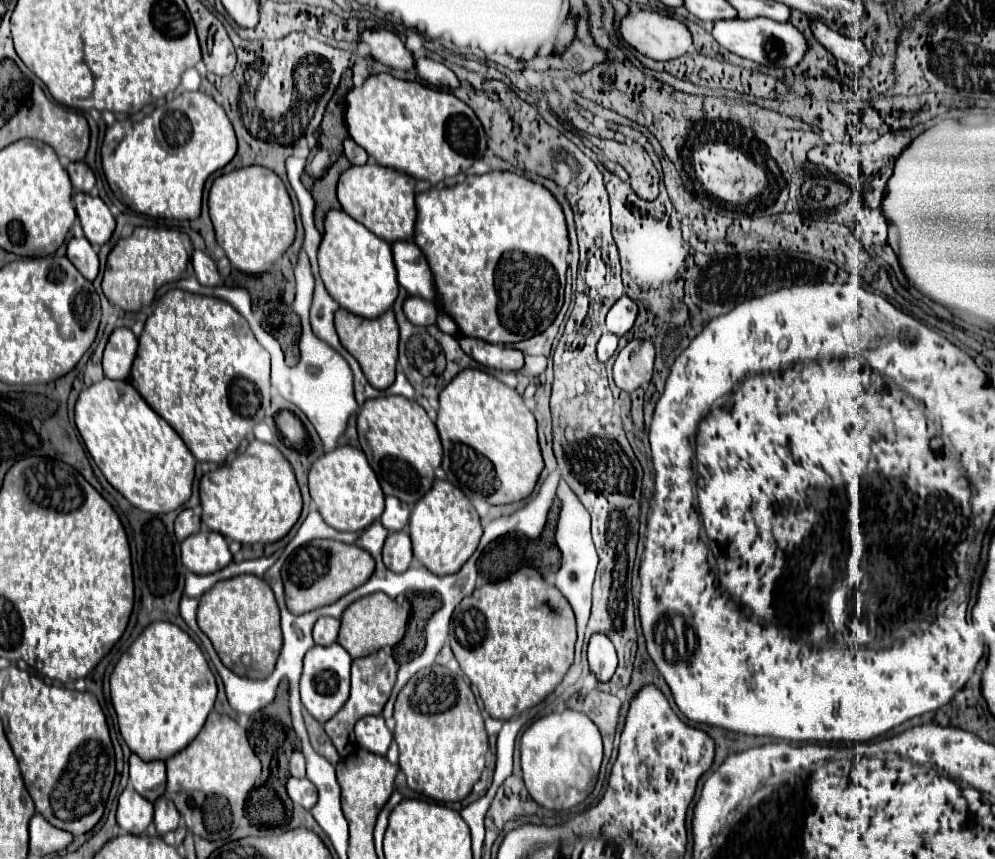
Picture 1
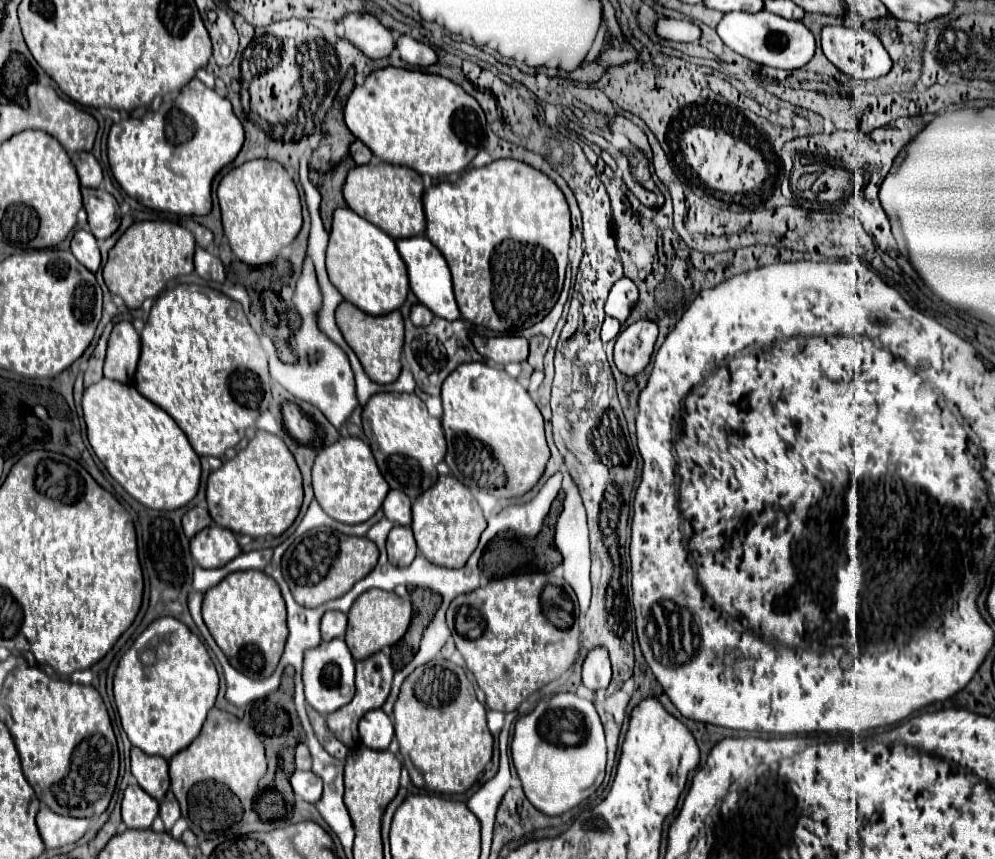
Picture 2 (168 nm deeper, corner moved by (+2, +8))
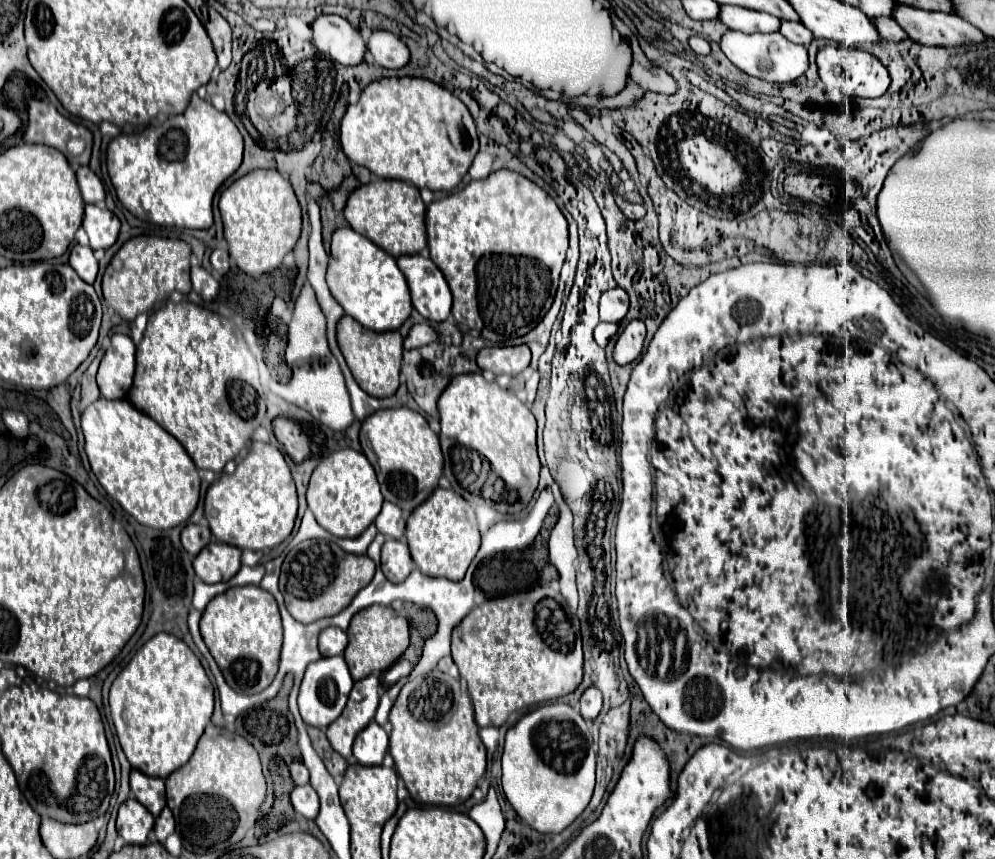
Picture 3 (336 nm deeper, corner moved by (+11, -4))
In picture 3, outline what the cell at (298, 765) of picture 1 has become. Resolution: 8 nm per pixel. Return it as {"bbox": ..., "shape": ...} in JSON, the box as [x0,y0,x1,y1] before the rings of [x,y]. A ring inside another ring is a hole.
{"bbox":[289,761,309,785],"shape":[[[293,761],[293,763],[289,765],[289,769],[291,769],[291,777],[293,777],[295,785],[305,785],[305,783],[309,783],[309,771],[307,771],[307,767],[305,767],[301,761]]]}

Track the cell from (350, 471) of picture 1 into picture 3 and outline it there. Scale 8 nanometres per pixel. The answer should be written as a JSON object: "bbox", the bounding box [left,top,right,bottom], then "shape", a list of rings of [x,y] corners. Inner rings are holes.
{"bbox":[307,449,383,537],"shape":[[[339,449],[325,457],[313,471],[307,505],[313,511],[317,523],[335,537],[357,537],[361,535],[379,515],[383,505],[383,495],[375,471],[367,457],[355,449]]]}

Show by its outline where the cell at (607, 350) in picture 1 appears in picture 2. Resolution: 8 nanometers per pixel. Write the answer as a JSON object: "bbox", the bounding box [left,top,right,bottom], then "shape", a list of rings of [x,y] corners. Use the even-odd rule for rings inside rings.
{"bbox":[602,317,620,343],"shape":[[[606,317],[604,325],[602,325],[602,341],[608,343],[610,339],[614,339],[620,333],[620,323],[614,317]]]}

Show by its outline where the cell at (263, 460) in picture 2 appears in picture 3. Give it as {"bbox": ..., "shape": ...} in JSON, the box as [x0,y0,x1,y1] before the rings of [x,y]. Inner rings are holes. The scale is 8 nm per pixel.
{"bbox":[205,441,297,549],"shape":[[[255,441],[233,475],[223,473],[205,493],[205,517],[217,541],[239,549],[271,549],[285,541],[297,517],[297,493],[283,453]]]}

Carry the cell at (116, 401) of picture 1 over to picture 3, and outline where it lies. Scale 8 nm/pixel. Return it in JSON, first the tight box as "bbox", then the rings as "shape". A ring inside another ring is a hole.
{"bbox":[81,397,199,529],"shape":[[[99,397],[81,413],[85,453],[101,487],[139,523],[171,529],[191,517],[199,501],[199,473],[183,445],[129,401]]]}

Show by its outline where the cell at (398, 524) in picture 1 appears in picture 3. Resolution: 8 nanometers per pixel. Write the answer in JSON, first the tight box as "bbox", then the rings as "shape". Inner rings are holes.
{"bbox":[375,501,405,539],"shape":[[[387,501],[383,503],[383,509],[377,515],[375,525],[377,525],[379,533],[383,533],[387,537],[393,537],[393,539],[401,539],[403,533],[405,533],[405,519],[403,519],[401,509],[397,505],[387,503]]]}

